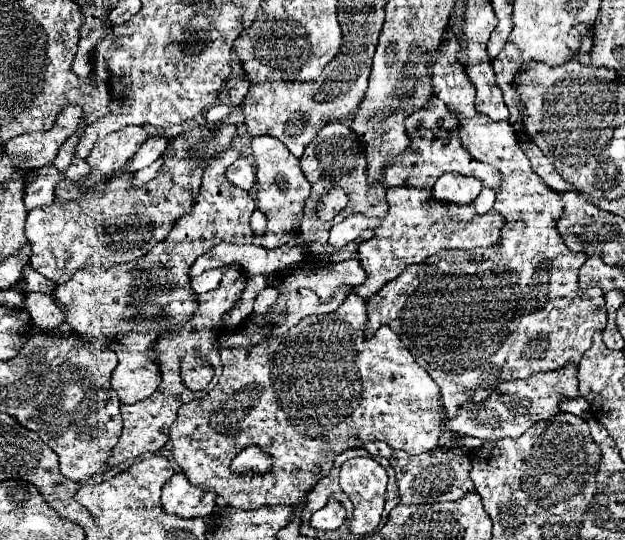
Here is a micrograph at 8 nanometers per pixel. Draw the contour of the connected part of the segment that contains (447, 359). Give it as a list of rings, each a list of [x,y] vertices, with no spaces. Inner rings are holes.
[[[446,31],[438,53],[440,57],[432,71],[434,95],[458,115],[464,149],[476,161],[494,165],[504,177],[500,191],[496,191],[494,203],[494,209],[498,209],[504,217],[502,241],[490,249],[444,249],[420,265],[410,265],[404,269],[400,277],[390,281],[366,301],[368,325],[364,327],[364,337],[372,337],[372,333],[376,333],[382,325],[390,327],[412,357],[416,357],[416,363],[424,367],[440,385],[446,417],[452,419],[464,403],[486,401],[486,397],[504,381],[528,379],[532,373],[562,369],[568,361],[578,363],[580,357],[592,347],[594,333],[604,331],[606,307],[602,289],[596,287],[584,291],[582,295],[578,291],[578,269],[586,257],[584,253],[568,251],[556,231],[556,221],[562,213],[560,195],[532,171],[510,123],[496,123],[474,111],[474,85],[470,83],[464,65],[456,59],[460,53],[458,39]]]

